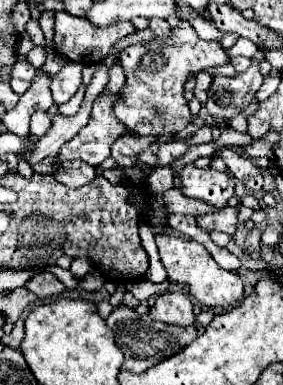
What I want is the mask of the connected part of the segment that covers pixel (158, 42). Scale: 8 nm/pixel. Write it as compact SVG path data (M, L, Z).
M182 20L170 30L170 36L132 44L120 56L120 64L126 70L126 86L114 106L114 114L134 134L170 134L184 130L192 120L188 102L184 100L186 80L212 66L228 64L220 42L200 40L190 22Z

